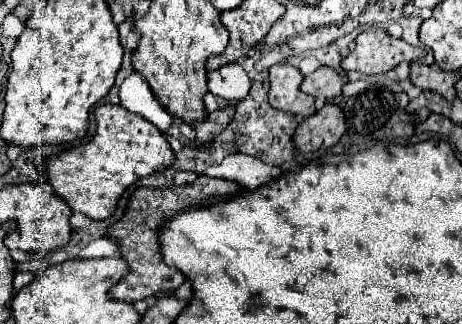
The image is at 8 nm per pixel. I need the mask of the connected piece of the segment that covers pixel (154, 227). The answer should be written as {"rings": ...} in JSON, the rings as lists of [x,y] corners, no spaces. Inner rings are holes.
{"rings":[[[198,175],[194,183],[186,183],[186,185],[172,185],[172,187],[164,187],[164,189],[150,189],[150,187],[136,189],[134,195],[130,197],[130,201],[128,201],[128,207],[126,207],[122,219],[118,223],[114,223],[112,227],[108,227],[108,231],[106,231],[108,237],[118,239],[120,257],[126,259],[126,263],[130,267],[128,275],[124,275],[110,289],[110,299],[136,303],[140,299],[154,297],[162,291],[164,293],[176,291],[186,279],[180,271],[168,267],[162,261],[160,245],[158,245],[158,227],[162,223],[166,223],[174,213],[178,213],[186,205],[202,203],[204,199],[210,199],[210,197],[232,195],[236,191],[240,191],[240,187],[236,183],[226,181],[226,179],[218,179],[218,177],[208,177],[208,175]]]}

